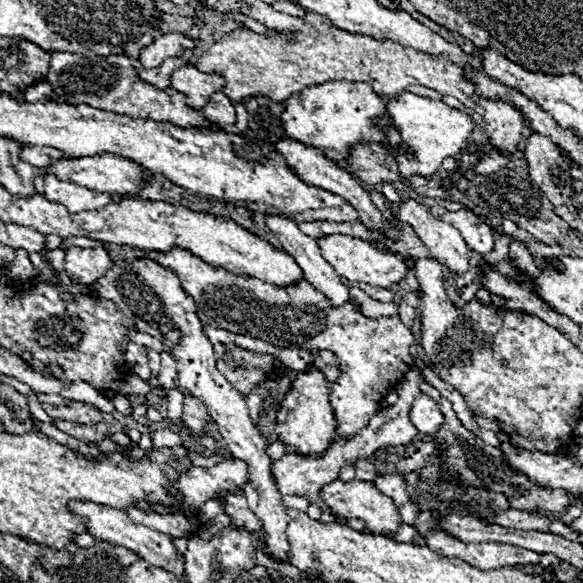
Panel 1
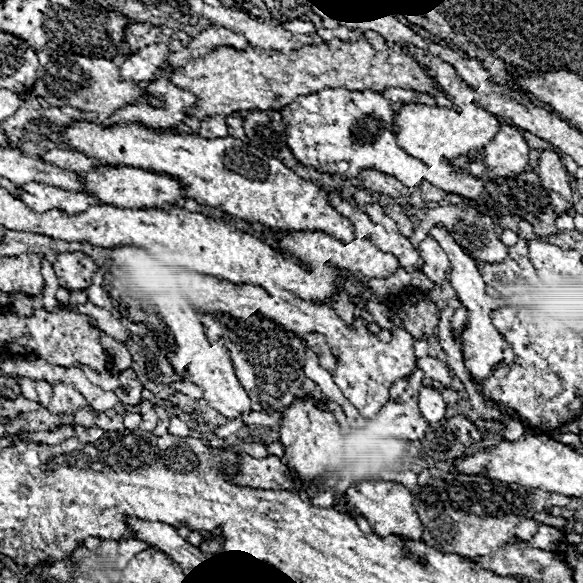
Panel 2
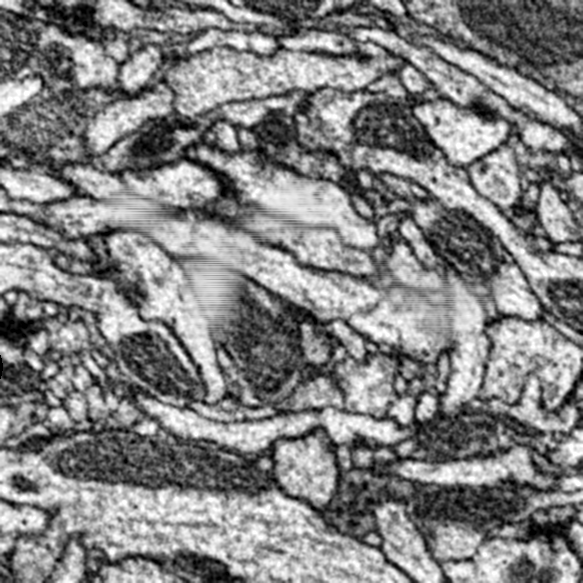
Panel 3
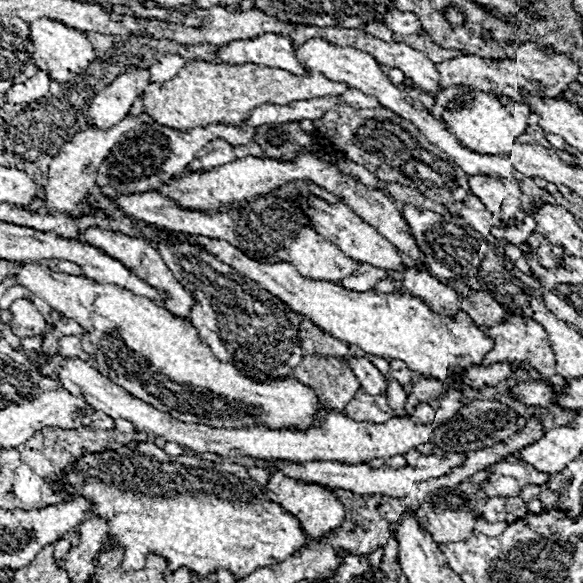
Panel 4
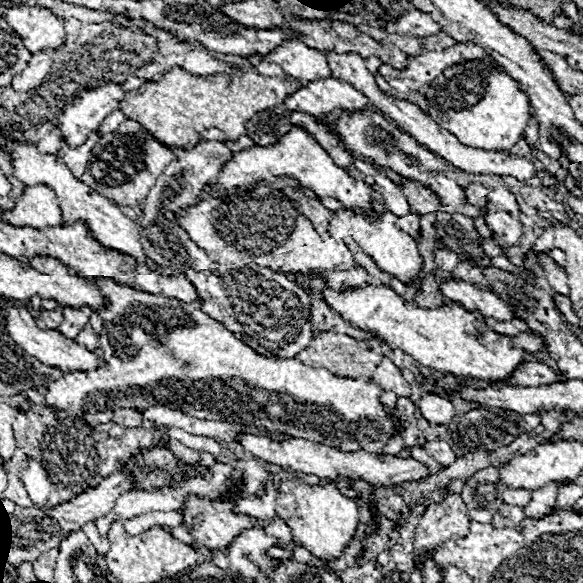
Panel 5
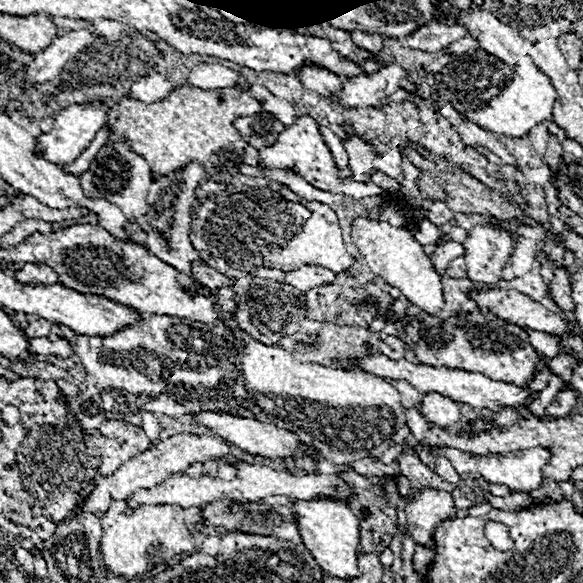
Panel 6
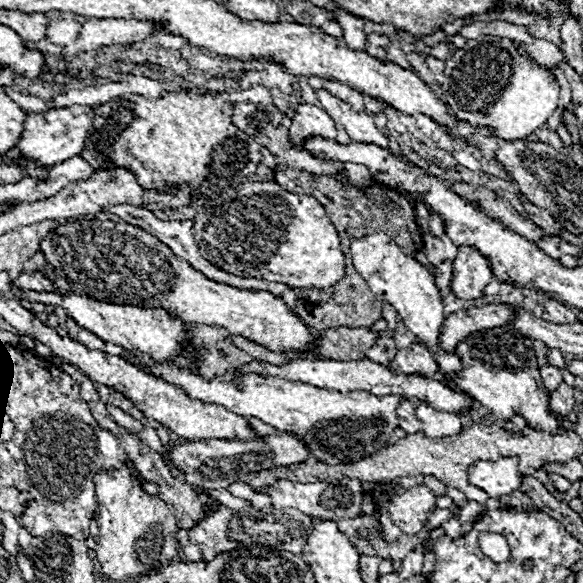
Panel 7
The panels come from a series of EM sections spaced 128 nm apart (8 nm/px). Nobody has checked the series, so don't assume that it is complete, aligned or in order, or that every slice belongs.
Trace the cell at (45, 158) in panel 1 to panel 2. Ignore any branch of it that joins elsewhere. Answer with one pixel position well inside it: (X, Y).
(64, 159)

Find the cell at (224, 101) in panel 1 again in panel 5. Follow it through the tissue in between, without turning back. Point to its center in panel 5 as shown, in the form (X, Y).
(259, 305)

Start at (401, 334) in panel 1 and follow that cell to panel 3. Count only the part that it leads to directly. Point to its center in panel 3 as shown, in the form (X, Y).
(369, 389)

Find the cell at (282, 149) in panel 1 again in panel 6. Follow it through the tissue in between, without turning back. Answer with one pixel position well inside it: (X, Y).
(511, 305)

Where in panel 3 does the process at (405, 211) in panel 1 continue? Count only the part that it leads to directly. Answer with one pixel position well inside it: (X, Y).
(471, 347)

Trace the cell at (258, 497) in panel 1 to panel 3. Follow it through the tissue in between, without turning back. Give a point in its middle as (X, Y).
(158, 283)

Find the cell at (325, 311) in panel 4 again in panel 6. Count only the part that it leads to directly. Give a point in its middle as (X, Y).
(484, 343)

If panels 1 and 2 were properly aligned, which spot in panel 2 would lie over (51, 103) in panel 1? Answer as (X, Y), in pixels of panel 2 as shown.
(45, 109)

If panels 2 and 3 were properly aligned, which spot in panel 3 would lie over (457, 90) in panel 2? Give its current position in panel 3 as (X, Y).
(463, 84)

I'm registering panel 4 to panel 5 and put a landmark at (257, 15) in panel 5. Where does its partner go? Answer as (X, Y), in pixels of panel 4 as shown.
(264, 20)

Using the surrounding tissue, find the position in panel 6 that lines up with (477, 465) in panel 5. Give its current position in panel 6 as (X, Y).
(475, 460)

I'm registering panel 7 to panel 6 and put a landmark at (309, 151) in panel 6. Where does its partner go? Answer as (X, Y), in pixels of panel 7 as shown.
(316, 144)

